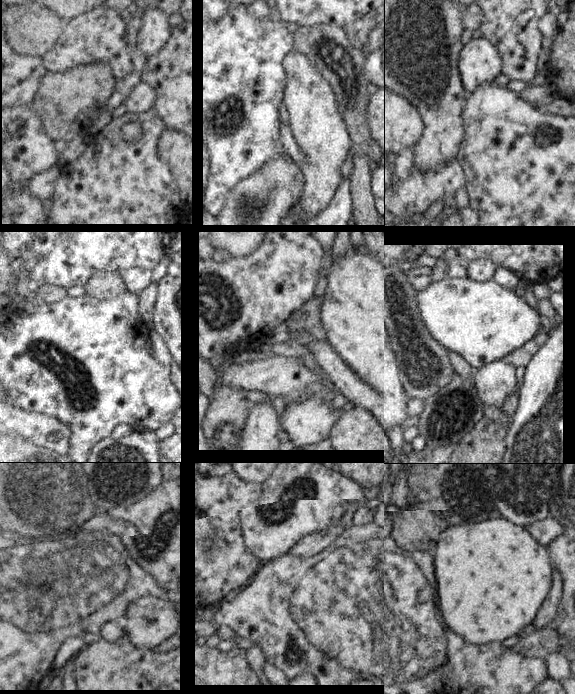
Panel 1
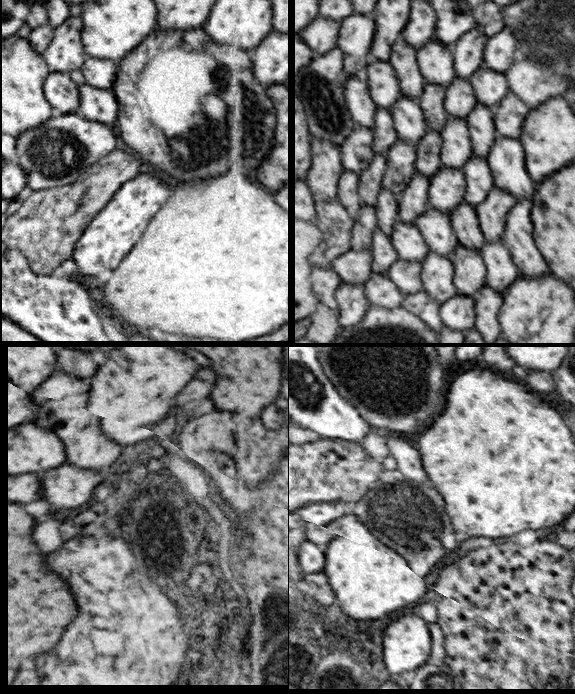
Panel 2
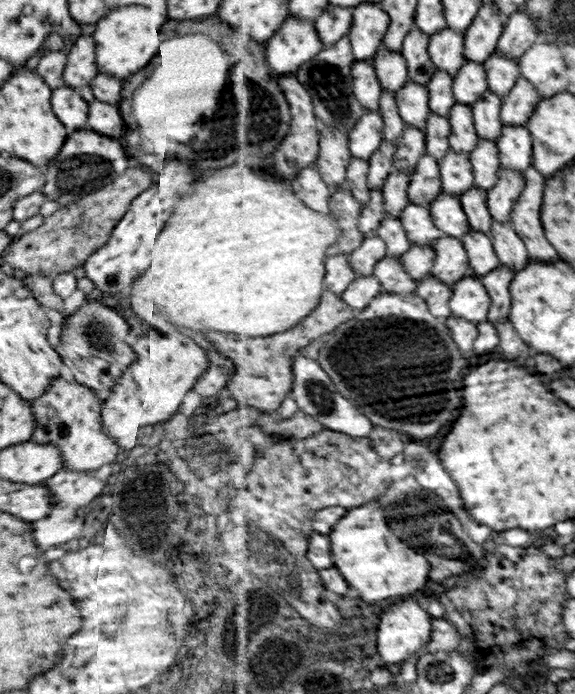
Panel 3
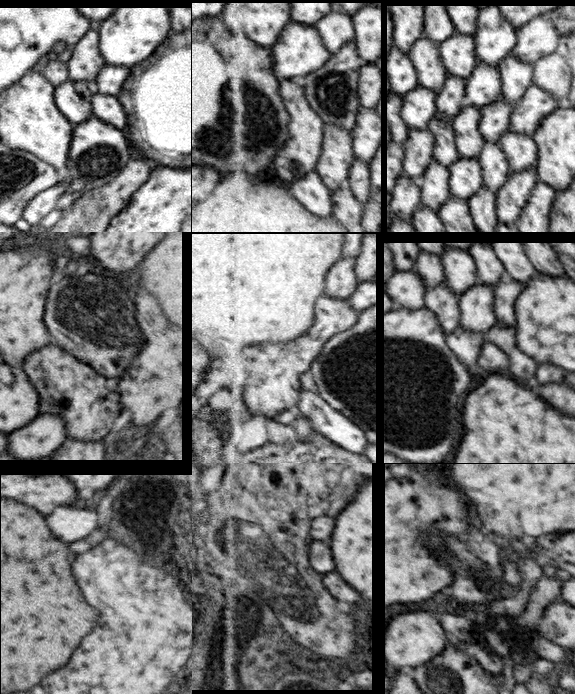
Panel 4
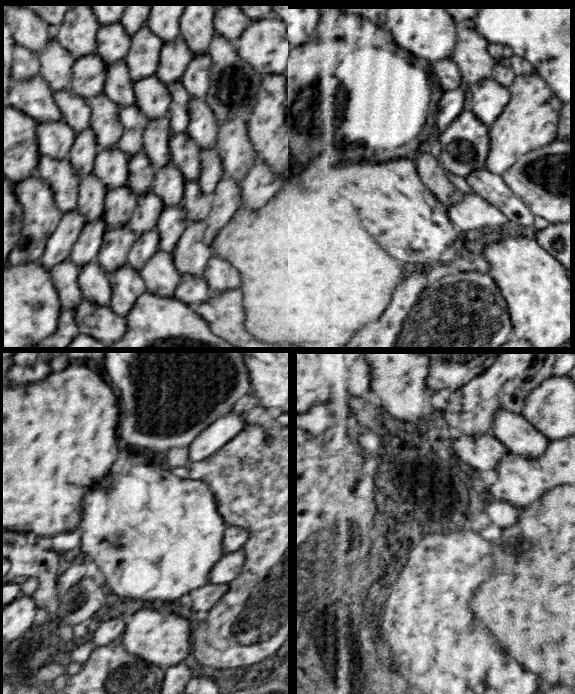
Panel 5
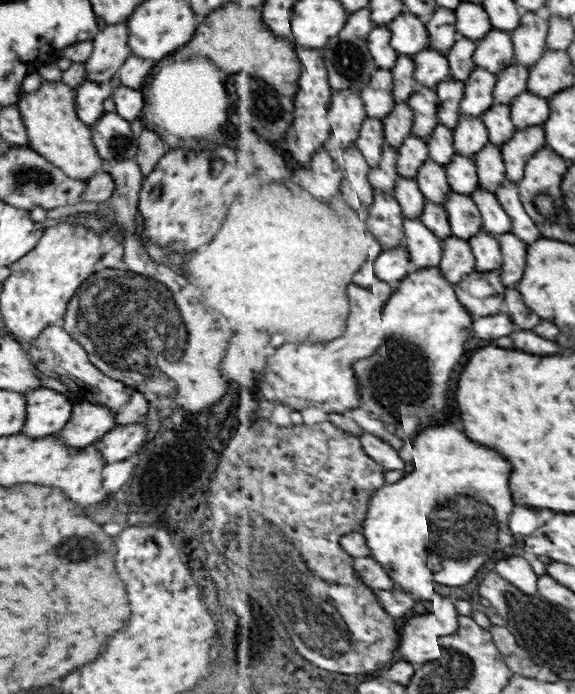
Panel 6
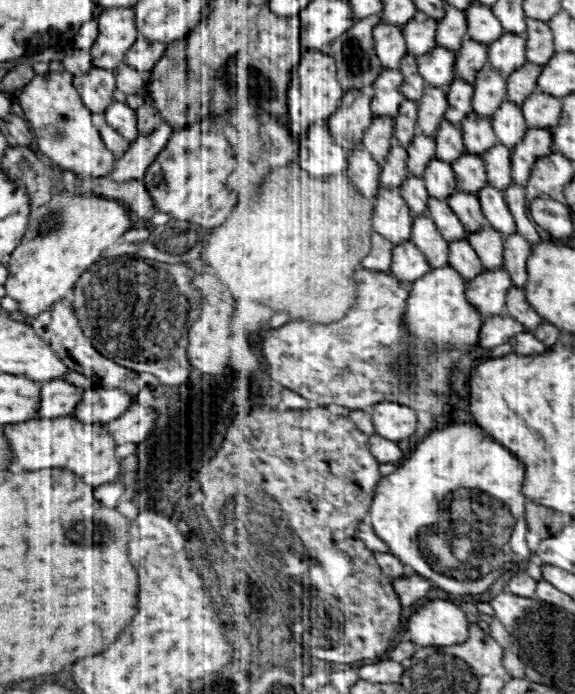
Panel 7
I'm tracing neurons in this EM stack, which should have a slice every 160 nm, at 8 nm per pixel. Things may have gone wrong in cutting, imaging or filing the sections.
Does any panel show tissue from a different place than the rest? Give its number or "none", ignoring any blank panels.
1

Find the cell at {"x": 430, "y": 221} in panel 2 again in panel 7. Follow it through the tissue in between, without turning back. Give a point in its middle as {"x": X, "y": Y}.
{"x": 472, "y": 173}

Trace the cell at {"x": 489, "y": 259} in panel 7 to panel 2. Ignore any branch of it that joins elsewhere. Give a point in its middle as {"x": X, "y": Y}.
{"x": 461, "y": 312}

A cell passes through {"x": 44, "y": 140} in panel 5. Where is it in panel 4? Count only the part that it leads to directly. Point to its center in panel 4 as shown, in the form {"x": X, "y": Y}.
{"x": 522, "y": 149}

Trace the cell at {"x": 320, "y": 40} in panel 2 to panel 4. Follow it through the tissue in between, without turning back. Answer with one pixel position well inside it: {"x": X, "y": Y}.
{"x": 338, "y": 29}

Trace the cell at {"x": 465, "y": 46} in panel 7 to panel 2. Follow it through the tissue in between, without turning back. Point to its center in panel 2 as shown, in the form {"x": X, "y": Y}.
{"x": 433, "y": 102}

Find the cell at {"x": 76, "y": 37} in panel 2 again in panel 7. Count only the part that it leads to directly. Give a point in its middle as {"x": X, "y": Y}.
{"x": 117, "y": 30}

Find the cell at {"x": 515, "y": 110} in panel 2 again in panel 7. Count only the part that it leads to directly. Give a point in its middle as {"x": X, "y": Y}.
{"x": 565, "y": 75}

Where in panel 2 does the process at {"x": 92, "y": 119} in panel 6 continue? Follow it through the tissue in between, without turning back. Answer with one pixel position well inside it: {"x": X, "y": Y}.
{"x": 60, "y": 89}

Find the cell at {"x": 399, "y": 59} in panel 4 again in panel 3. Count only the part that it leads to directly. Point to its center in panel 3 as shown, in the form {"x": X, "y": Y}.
{"x": 393, "y": 67}

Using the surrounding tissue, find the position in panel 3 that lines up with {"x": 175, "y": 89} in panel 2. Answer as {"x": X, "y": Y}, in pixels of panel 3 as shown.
{"x": 182, "y": 89}

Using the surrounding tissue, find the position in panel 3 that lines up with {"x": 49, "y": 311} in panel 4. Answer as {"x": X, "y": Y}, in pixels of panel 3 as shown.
{"x": 59, "y": 325}

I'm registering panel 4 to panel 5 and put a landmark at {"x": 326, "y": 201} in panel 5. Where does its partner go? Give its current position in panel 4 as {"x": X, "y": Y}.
{"x": 239, "y": 195}

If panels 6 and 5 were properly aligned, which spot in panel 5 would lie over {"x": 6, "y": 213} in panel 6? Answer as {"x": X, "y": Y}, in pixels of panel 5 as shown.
{"x": 565, "y": 210}

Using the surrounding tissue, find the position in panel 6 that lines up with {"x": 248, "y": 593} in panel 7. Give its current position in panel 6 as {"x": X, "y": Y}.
{"x": 251, "y": 604}

